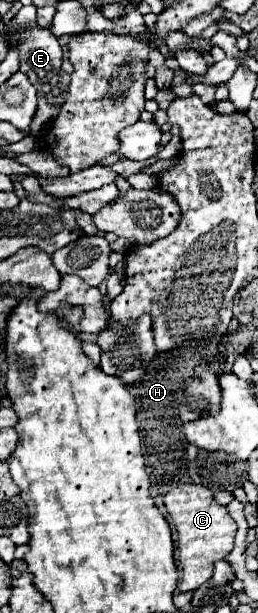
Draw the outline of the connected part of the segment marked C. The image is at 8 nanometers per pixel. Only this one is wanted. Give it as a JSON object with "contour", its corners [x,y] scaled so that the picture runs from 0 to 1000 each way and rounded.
{"contour":[[[698,790],[698,793],[667,796],[651,806],[636,806],[628,812],[636,812],[636,825],[643,825],[651,838],[667,842],[682,868],[690,868],[682,894],[690,894],[690,920],[705,930],[690,962],[744,966],[822,940],[829,917],[876,910],[876,904],[899,897],[915,852],[891,845],[876,825],[853,825],[829,819],[822,799],[798,793]]]}

